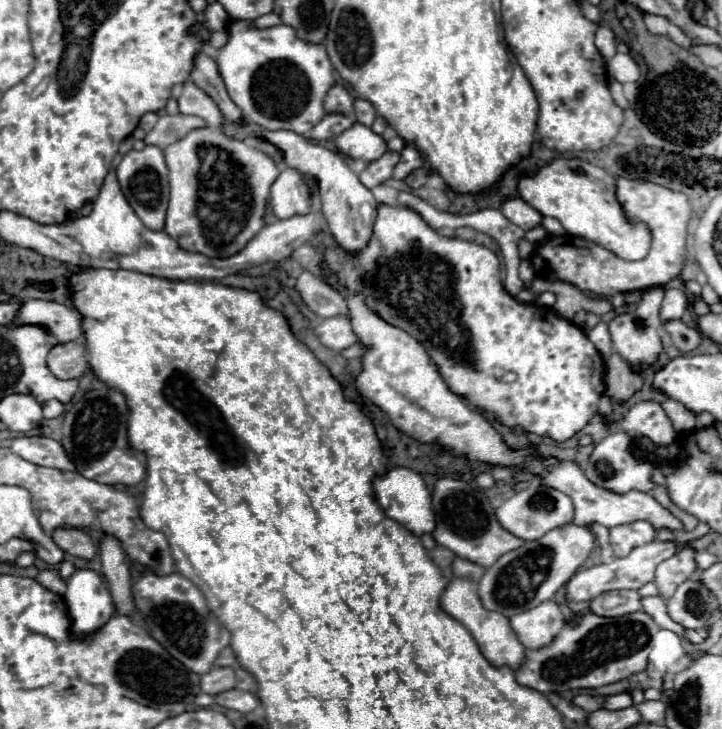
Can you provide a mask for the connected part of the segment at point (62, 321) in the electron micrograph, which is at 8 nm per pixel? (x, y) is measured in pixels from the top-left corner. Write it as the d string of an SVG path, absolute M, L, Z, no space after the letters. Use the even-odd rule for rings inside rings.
M26 300L16 316L20 324L40 324L48 328L58 342L70 342L84 338L82 318L74 308L48 300Z

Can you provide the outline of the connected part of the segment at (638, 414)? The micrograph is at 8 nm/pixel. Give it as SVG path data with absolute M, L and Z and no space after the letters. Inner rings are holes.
M638 402L634 404L620 422L610 422L608 428L620 426L630 436L644 436L650 442L658 444L658 448L668 446L672 440L676 440L676 432L664 414L662 406L658 402Z

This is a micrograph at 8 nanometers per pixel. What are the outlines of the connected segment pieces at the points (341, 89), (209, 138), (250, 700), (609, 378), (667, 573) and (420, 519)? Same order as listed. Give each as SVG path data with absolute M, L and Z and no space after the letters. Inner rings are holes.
M334 84L324 100L324 108L326 112L354 112L354 98L352 94L346 90L346 86L342 84Z
M206 126L192 130L186 138L168 146L164 156L170 178L170 204L164 232L172 236L184 250L194 250L208 258L228 258L240 252L264 228L264 208L270 186L280 174L278 164L268 154L252 148L246 142L224 136L218 128Z
M228 690L216 696L216 702L222 708L230 708L230 710L238 710L238 712L254 712L260 706L260 698L252 692L244 692L244 690Z
M612 354L606 360L606 394L612 402L630 398L642 386L642 374L630 364L620 364L620 356Z
M684 548L676 556L660 562L656 568L656 580L654 580L660 590L660 596L668 600L674 594L674 590L684 580L688 580L694 572L696 572L696 562L694 562L694 550L690 548Z
M394 466L394 468L388 468L386 474L376 476L372 480L372 486L374 486L376 500L380 502L380 506L384 508L388 518L400 522L404 528L408 528L416 536L422 536L422 534L434 530L436 520L434 520L434 512L430 506L430 492L420 474L416 474L408 468L402 468L402 466Z

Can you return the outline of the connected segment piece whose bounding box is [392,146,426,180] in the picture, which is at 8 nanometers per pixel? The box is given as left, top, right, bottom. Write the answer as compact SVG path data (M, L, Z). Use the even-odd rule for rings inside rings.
M404 146L404 150L400 152L400 162L396 164L392 176L398 180L404 180L410 172L422 168L424 164L426 164L426 158L416 146Z

